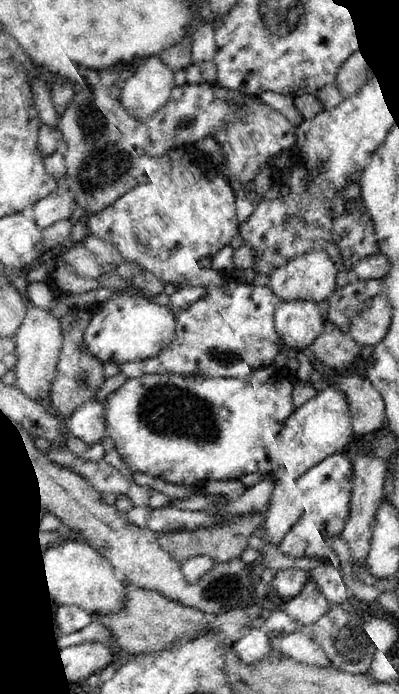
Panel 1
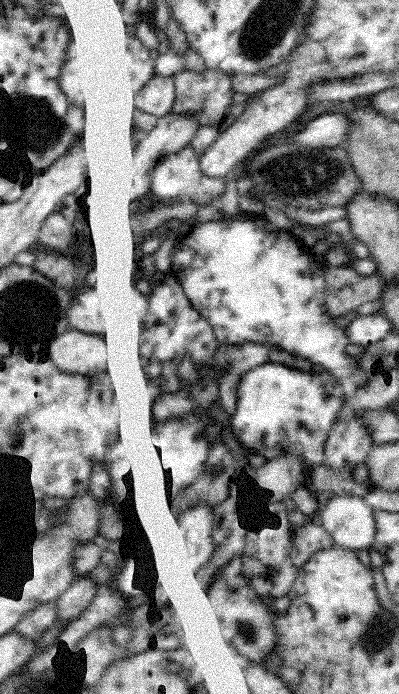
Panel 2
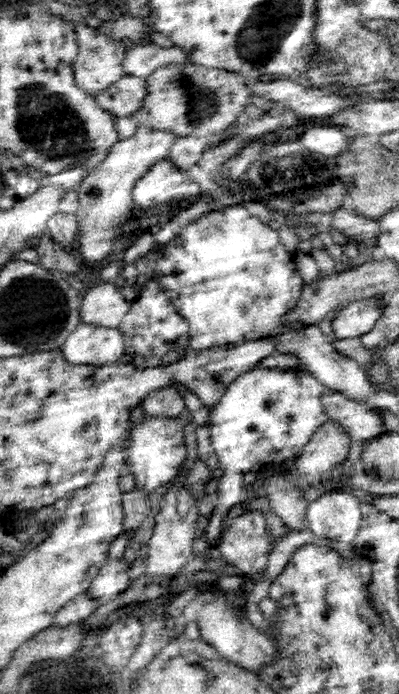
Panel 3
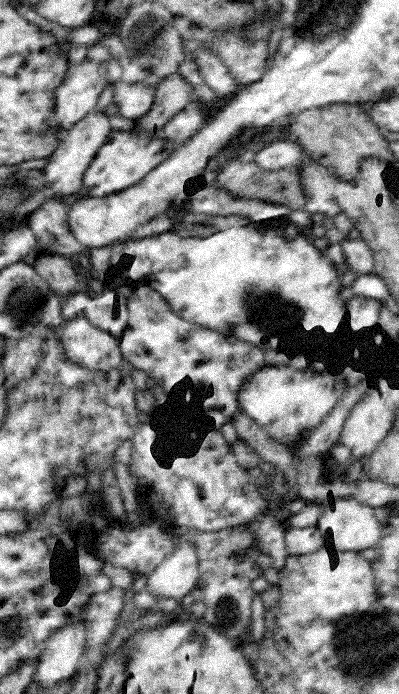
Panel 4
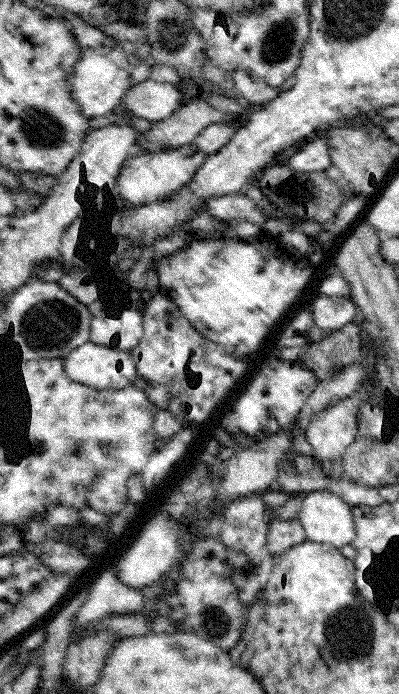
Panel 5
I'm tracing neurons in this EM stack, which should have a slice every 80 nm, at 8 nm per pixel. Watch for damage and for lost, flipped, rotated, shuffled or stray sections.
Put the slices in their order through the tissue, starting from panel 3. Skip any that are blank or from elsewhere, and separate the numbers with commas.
3, 2, 5, 4, 1

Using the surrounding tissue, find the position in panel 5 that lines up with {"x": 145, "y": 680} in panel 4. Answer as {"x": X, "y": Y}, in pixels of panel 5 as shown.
{"x": 112, "y": 684}

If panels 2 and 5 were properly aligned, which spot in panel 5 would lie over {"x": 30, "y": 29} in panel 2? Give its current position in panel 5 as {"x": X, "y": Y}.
{"x": 30, "y": 34}

